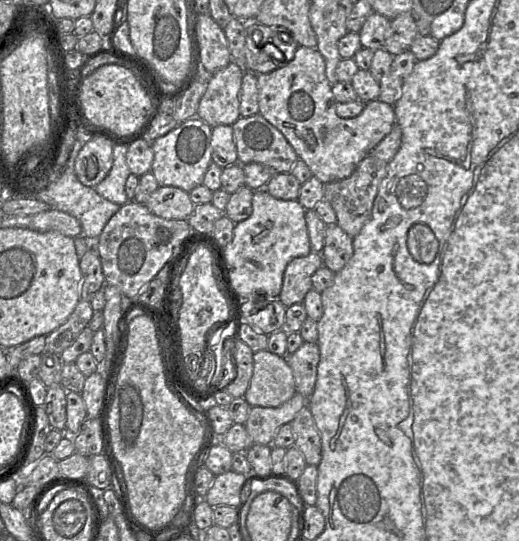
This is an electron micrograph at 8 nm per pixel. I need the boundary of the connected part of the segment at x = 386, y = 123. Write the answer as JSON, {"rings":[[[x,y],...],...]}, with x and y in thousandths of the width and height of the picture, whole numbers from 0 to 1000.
{"rings":[[[576,83],[565,111],[518,135],[495,139],[499,209],[532,235],[622,340],[672,327],[694,299],[753,244],[763,227],[759,198],[728,183],[703,192],[699,205],[682,218],[657,218],[647,209],[647,190],[628,139],[626,109],[611,89]]]}

